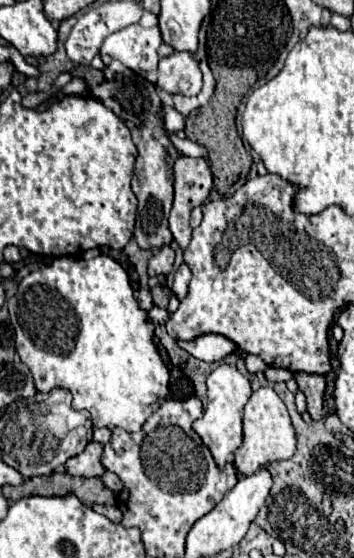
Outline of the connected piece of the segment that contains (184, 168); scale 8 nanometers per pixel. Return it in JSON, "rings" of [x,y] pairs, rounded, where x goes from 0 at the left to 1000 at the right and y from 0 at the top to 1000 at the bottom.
{"rings":[[[508,278],[492,289],[492,371],[480,382],[480,414],[508,446],[537,439],[537,378],[571,367],[599,339],[599,306],[571,281]]]}

